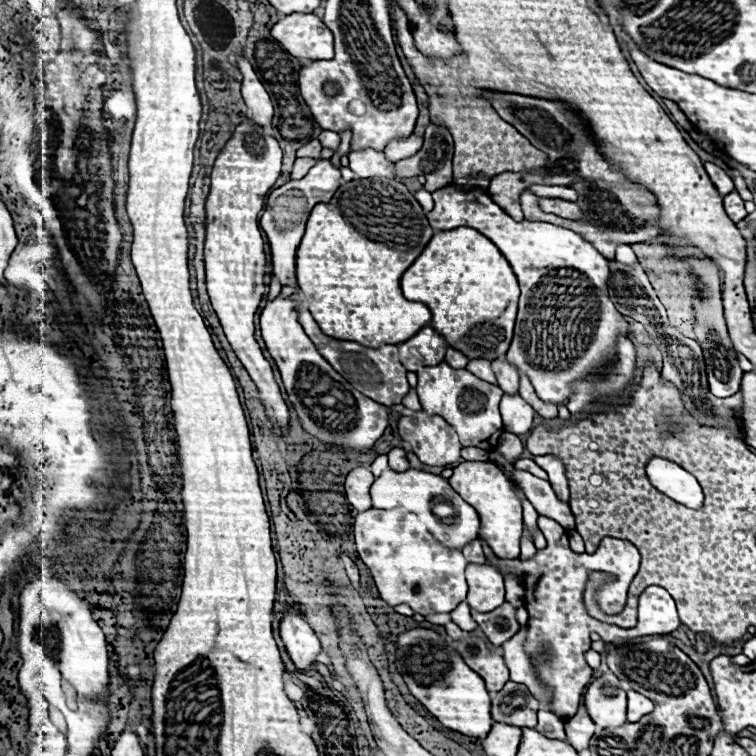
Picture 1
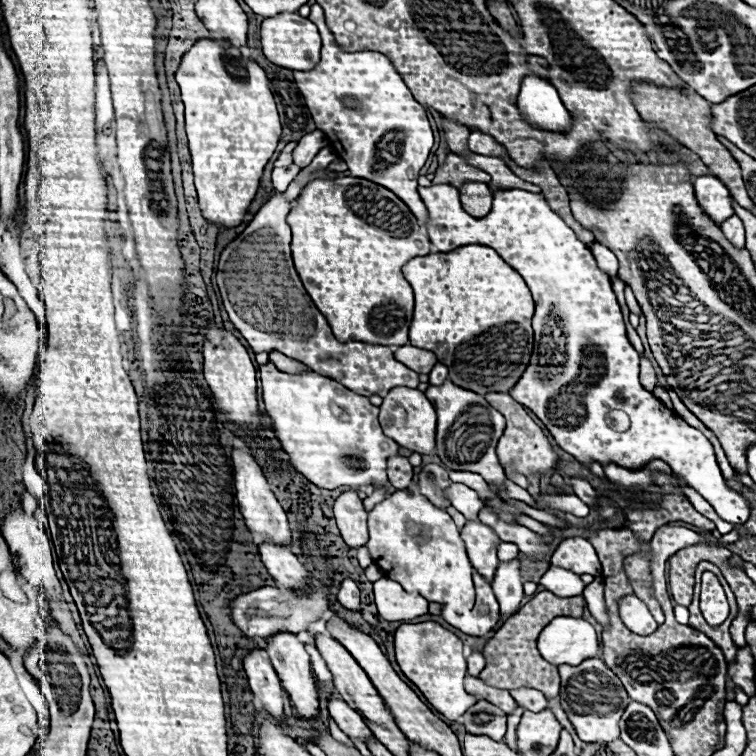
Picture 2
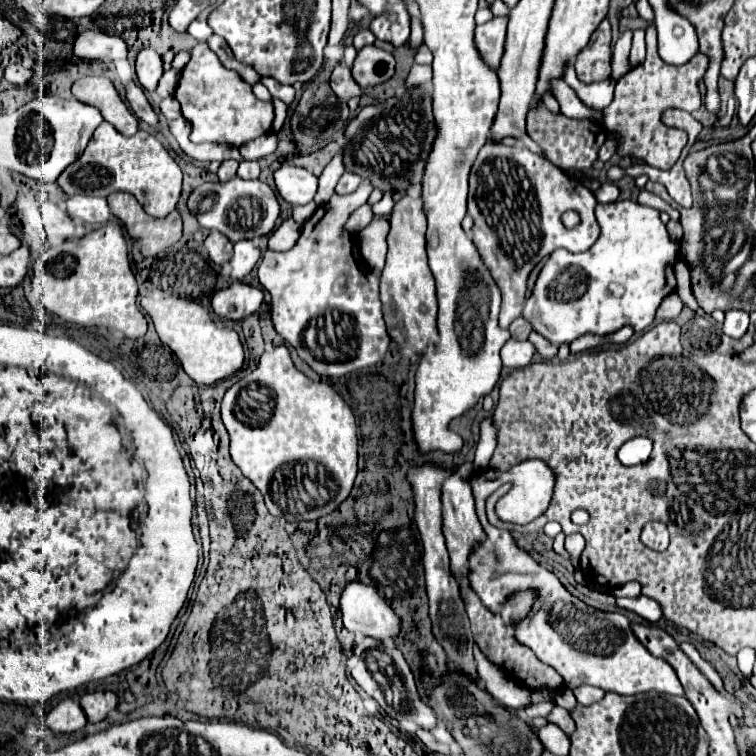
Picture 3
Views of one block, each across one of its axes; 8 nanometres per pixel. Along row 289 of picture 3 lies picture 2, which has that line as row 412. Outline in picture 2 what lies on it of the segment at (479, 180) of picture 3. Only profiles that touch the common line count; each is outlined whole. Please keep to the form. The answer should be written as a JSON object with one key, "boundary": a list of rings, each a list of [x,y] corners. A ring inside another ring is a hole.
{"boundary":[[[490,392],[490,394],[486,394],[486,400],[492,408],[496,408],[506,418],[506,430],[500,436],[498,448],[496,448],[498,460],[500,460],[506,476],[510,476],[512,472],[518,472],[524,476],[530,476],[530,474],[544,476],[546,472],[554,470],[554,466],[558,462],[558,454],[554,452],[552,444],[548,442],[544,430],[526,414],[524,406],[518,404],[510,394],[504,394],[504,392]]]}

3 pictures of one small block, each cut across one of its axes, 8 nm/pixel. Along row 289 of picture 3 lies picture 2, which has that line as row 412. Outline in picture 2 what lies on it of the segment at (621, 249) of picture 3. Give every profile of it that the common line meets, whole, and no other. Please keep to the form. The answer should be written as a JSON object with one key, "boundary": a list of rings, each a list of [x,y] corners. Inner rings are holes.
{"boundary":[[[450,184],[418,186],[418,192],[430,212],[430,220],[426,226],[428,236],[438,252],[450,252],[458,246],[468,244],[490,246],[526,280],[536,302],[536,312],[532,318],[534,352],[526,372],[518,380],[516,388],[512,388],[510,396],[530,408],[546,424],[556,444],[572,454],[586,468],[590,468],[590,462],[598,462],[600,466],[616,464],[626,470],[640,470],[652,460],[664,460],[682,484],[694,488],[714,506],[722,520],[730,524],[744,524],[750,516],[750,506],[744,496],[734,492],[724,482],[710,440],[700,430],[688,426],[680,416],[674,414],[674,410],[666,408],[652,392],[642,388],[638,380],[640,356],[626,338],[622,312],[612,292],[610,278],[596,266],[592,252],[576,238],[572,228],[568,228],[564,220],[556,216],[550,206],[546,206],[544,196],[516,188],[500,190],[494,194],[490,214],[484,218],[474,218],[464,212],[458,190]],[[616,410],[628,416],[630,424],[626,430],[616,428],[616,422],[612,418],[612,412]]]}

